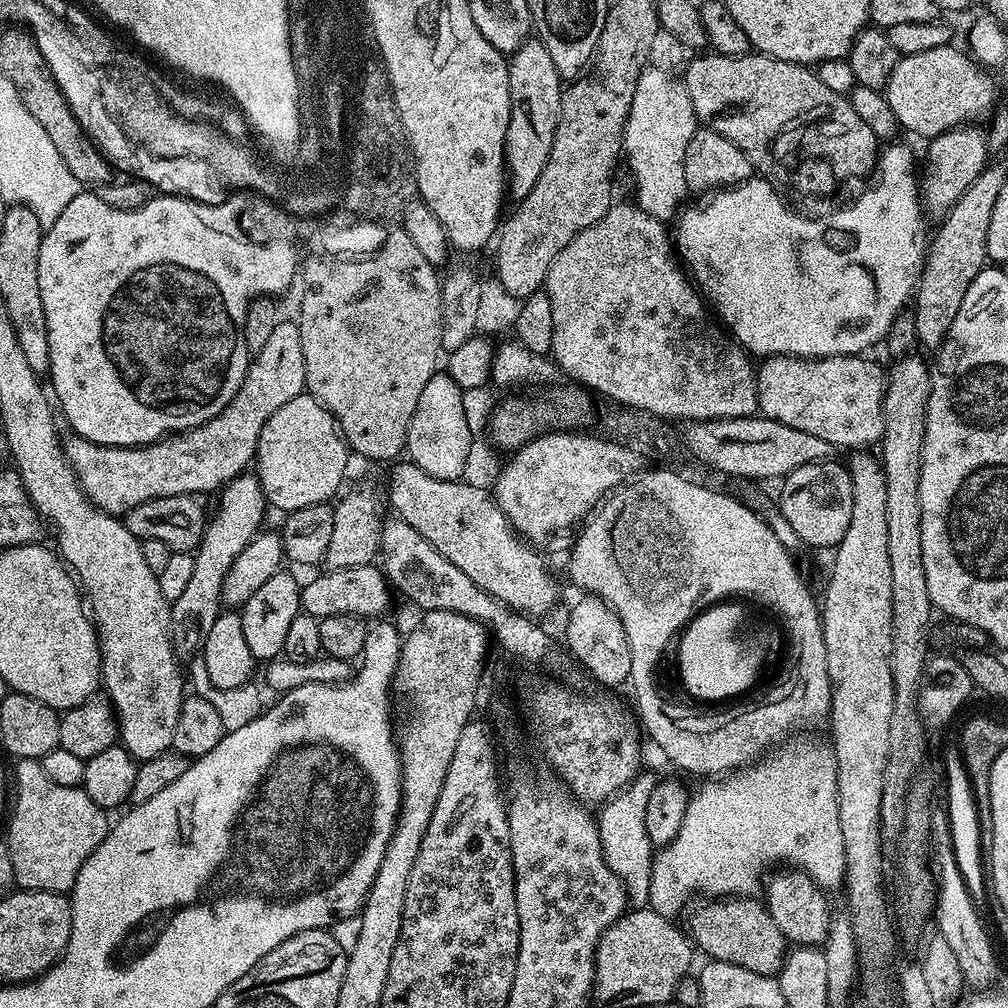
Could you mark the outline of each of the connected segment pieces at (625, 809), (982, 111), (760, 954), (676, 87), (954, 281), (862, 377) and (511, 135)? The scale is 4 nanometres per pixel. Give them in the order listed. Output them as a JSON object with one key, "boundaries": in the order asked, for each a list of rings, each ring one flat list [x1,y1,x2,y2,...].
{"boundaries":[[[647,774,637,776,628,787,599,809,600,816,598,812,604,861,606,866,610,866,610,870,614,870,614,874,618,874,632,908,645,907,650,898,654,846,649,842,646,834,646,805,657,782,657,777,647,776]],[[951,43,938,46,934,50,922,50,922,54,901,56,890,74,888,84,882,89,884,97,890,102,890,110,894,110,894,118,901,129,913,132,916,136,933,138,942,135,960,125,971,125,973,122,983,121,991,117,997,107,996,94,998,95,997,81,991,80,989,74,972,58,967,51,959,52,952,48]],[[751,895,746,896,726,896,723,898,704,898,692,908,692,913,688,916,687,935,693,945,705,952,708,960,721,960,722,962,734,962,734,966,742,966,746,970,754,970,754,974,766,974,767,976,779,977,784,957,790,951,789,941,785,940,782,930,778,930,778,925,774,923,774,918,770,918,767,907,759,899]],[[655,66,645,68,627,112,623,151,636,190,635,203,651,217,671,221,681,207,680,202,687,197,686,148,697,127,696,111,683,81]],[[989,163,939,221,940,229,937,232,935,229,931,237,924,258,924,269,916,281,914,303,910,308,914,314,916,343,921,349,925,348,925,353,940,351,954,318,958,318,958,309,962,307,962,298,966,298,966,290,970,290,970,282,974,282,974,278,978,278,980,271,989,263,986,233,990,230,994,202,1005,183,1003,166]],[[770,356,756,372,759,415,806,430,830,442,833,449,864,450,884,438,884,385,886,372,859,356]],[[539,38,524,41,518,51,511,53,508,60,510,82,510,122,506,126,504,139,504,166,506,188,513,201,519,202,534,190,546,158,550,158,550,146,554,146,554,130,560,117,560,72,558,62,550,58,550,50]]]}

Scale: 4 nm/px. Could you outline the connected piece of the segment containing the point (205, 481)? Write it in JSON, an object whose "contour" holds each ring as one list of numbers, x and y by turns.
{"contour":[[290,321,275,326,273,334,267,339,266,346,260,353,251,357,248,369,244,375,238,394,214,418,210,418,202,426,189,428,188,431,173,434,165,439,157,440,155,444,146,444,142,448,115,448,90,442,75,434,69,435,63,441,64,453,76,472,80,488,87,494,89,500,111,516,120,518,124,513,134,510,134,506,142,506,142,502,150,502,167,496,190,496,193,494,215,493,230,483,234,477,241,475,244,468,253,463,256,458,258,438,262,434,262,426,278,410,278,406,286,406,290,398,301,395,305,391,304,379,306,366,302,358,302,338,299,323]]}

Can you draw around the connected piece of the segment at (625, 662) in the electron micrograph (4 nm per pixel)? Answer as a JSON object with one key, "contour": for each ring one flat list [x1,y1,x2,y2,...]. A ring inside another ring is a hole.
{"contour":[[595,594,581,595,581,600,568,612,568,621,564,624,564,636,568,639,568,648,572,656,597,680,605,684,605,689,616,690,619,684,629,683,630,650,626,630,618,614,601,596]]}

